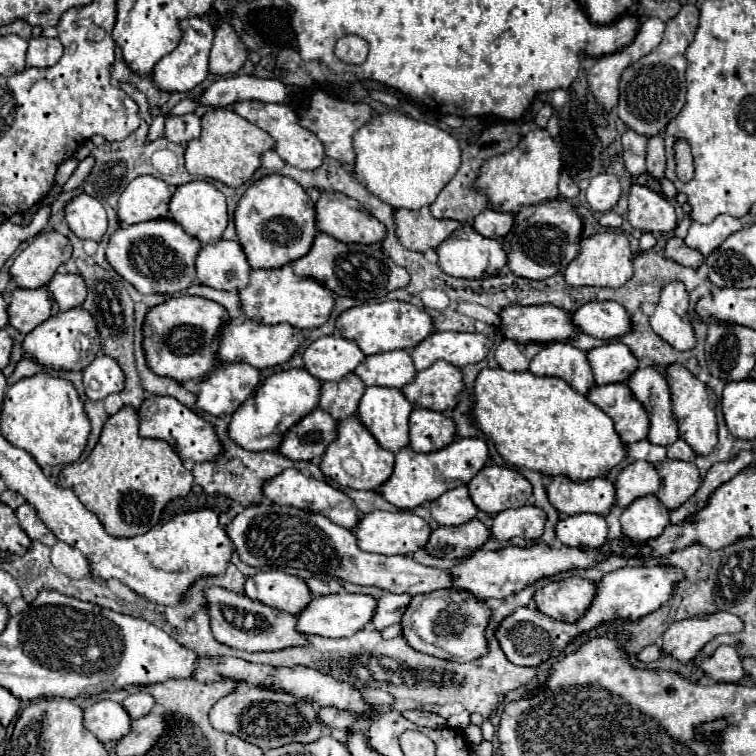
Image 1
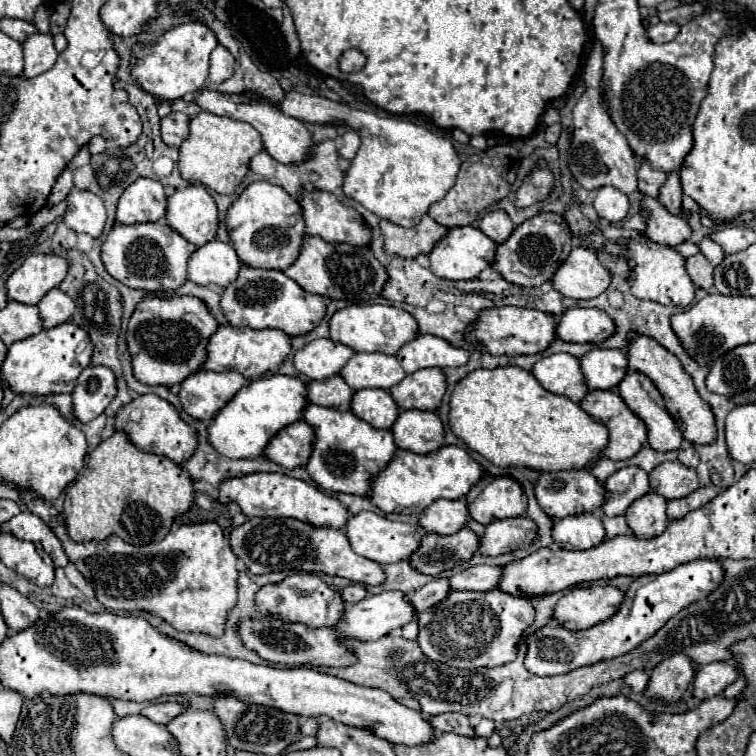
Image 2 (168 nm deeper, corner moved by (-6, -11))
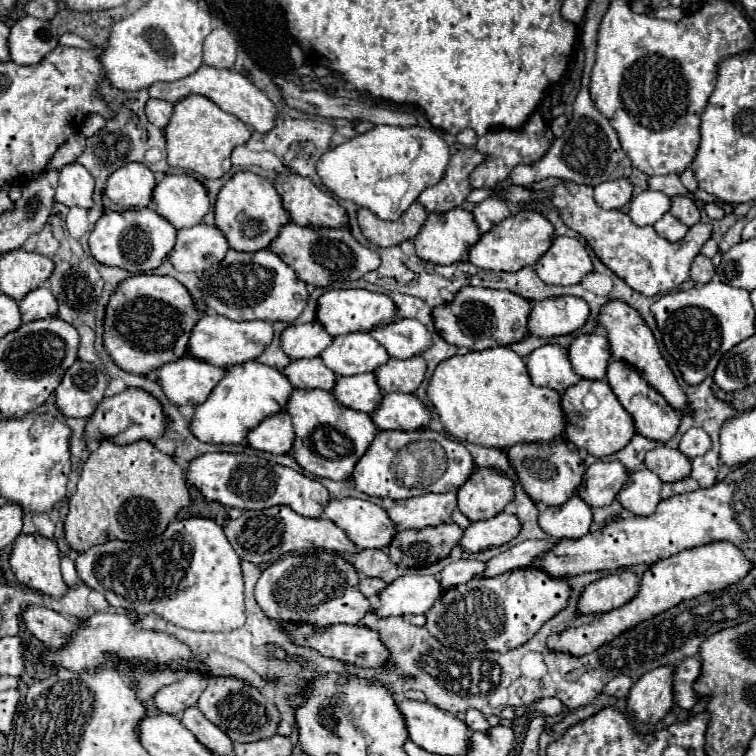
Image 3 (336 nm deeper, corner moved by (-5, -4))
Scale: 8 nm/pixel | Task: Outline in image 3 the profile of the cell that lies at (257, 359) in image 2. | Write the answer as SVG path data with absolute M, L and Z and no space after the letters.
M203 316L191 332L189 354L199 360L205 360L213 366L231 368L237 364L257 360L265 352L265 348L271 344L271 340L273 340L273 324L271 322L263 322L263 320L235 322L225 316Z

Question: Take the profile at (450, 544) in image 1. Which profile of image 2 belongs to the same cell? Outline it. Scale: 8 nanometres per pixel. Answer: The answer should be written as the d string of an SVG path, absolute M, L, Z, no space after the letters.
M466 527L446 537L430 533L420 539L420 547L410 555L408 563L420 573L438 575L444 569L454 569L468 561L476 553L478 545L478 535Z

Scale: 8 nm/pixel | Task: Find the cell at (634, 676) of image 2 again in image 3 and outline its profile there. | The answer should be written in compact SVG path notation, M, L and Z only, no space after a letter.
M621 674L621 676L613 678L613 680L605 686L603 692L605 692L605 694L611 694L611 696L617 696L617 698L625 698L625 696L629 694L631 686L633 686L633 678Z

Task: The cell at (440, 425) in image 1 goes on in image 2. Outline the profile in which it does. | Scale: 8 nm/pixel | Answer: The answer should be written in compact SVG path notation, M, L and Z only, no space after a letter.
M400 411L390 431L400 449L414 453L430 453L444 445L444 427L434 411Z

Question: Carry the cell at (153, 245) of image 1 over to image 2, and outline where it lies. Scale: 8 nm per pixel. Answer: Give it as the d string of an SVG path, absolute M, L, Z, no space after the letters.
M164 221L122 225L114 223L110 235L102 243L102 263L106 271L120 283L142 291L172 291L186 281L188 257L196 247L178 235Z

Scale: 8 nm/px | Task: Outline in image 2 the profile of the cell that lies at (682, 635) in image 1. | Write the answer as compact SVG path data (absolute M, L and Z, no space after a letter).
M682 653L672 655L654 667L644 695L650 699L660 699L664 703L676 703L688 689L692 677L692 661Z

